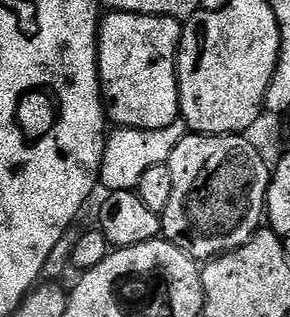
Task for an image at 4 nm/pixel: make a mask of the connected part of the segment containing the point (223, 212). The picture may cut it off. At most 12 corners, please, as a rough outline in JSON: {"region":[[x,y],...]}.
{"region":[[242,134],[172,150],[162,236],[199,262],[259,231],[272,175]]}

